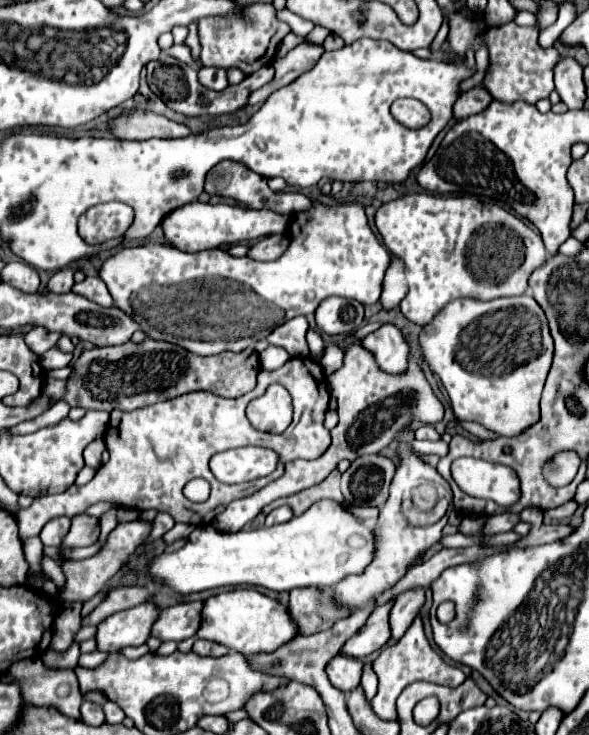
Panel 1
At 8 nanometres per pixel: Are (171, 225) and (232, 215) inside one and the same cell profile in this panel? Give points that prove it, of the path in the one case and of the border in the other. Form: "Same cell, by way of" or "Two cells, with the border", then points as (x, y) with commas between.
Same cell, by way of (171, 224)

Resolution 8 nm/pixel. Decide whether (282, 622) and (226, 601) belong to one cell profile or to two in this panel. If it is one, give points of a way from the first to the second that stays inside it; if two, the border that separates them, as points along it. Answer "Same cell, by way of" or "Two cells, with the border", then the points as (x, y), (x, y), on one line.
Same cell, by way of (254, 614)

